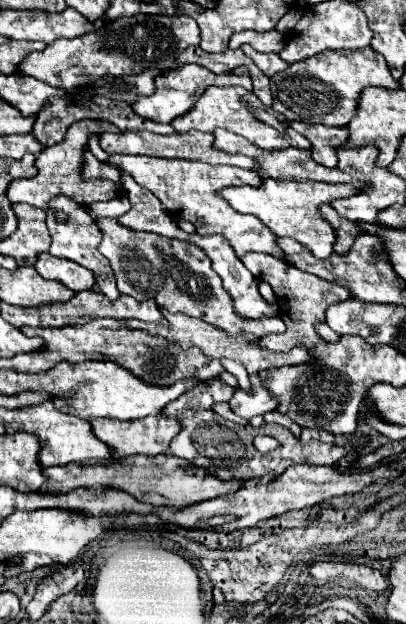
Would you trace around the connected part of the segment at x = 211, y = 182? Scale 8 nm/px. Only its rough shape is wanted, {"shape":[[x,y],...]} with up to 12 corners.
{"shape":[[110,156],[198,234],[224,236],[238,258],[282,258],[258,218],[216,190],[258,186],[254,172],[152,156]]}

